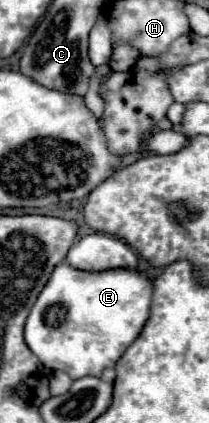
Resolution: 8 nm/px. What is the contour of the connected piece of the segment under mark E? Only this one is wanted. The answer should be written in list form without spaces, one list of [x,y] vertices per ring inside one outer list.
[[[59,263],[27,317],[25,343],[49,369],[55,371],[61,369],[69,373],[71,379],[81,379],[87,375],[99,377],[105,367],[115,367],[125,349],[141,333],[141,327],[149,317],[151,295],[153,295],[153,279],[147,273],[141,273],[139,269],[81,271],[67,263]]]

